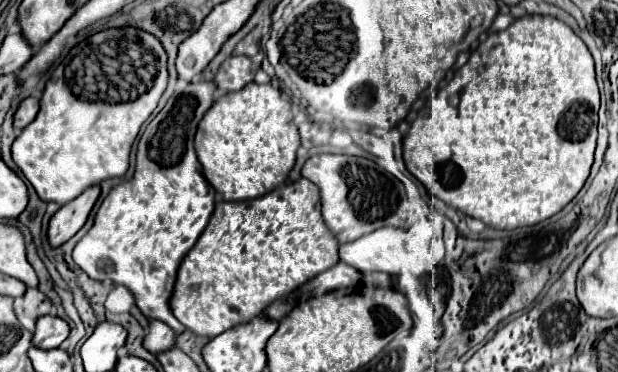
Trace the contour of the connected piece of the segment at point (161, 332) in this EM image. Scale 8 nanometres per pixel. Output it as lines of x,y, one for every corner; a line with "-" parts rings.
150,321
150,329
144,339
144,347
150,353
158,355
158,353
172,349
174,345
176,345
176,333
162,321

